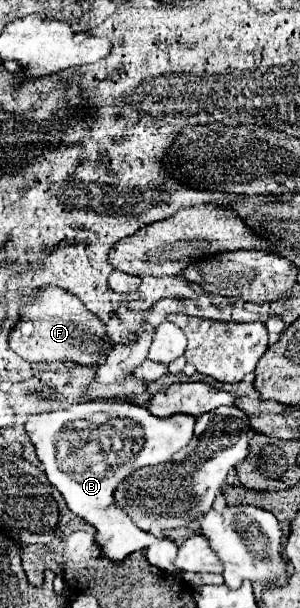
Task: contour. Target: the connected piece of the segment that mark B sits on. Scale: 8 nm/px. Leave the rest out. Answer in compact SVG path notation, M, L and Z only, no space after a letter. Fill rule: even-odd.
M96 399L34 415L24 423L24 429L48 481L62 493L70 511L96 529L96 543L106 553L106 559L124 561L134 551L146 551L150 565L176 575L174 559L178 547L168 539L156 539L140 531L126 511L114 505L114 489L132 471L170 461L192 439L194 423L196 417L186 413L160 419L150 415L146 407L134 403Z

